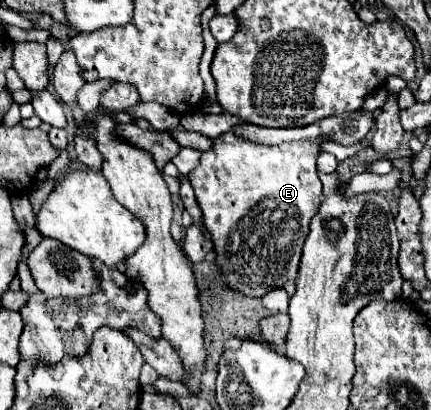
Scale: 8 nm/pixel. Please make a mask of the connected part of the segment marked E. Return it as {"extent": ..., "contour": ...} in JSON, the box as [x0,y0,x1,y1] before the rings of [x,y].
{"extent":[188,131,322,297],"contour":[[[232,131],[220,135],[214,139],[214,149],[204,151],[200,157],[198,167],[188,175],[194,193],[196,193],[196,203],[202,209],[202,219],[204,219],[204,227],[210,233],[212,241],[214,241],[214,253],[216,253],[216,265],[218,269],[224,273],[228,287],[234,289],[236,293],[248,295],[248,297],[264,297],[268,291],[276,289],[276,287],[284,287],[288,281],[294,281],[298,277],[298,263],[300,263],[300,255],[302,255],[302,245],[304,239],[308,235],[308,225],[310,219],[316,215],[318,207],[320,207],[320,197],[322,197],[322,183],[318,179],[318,171],[316,171],[316,159],[320,155],[320,145],[316,141],[292,141],[292,143],[280,143],[280,145],[258,145],[246,139],[236,137]]]}

